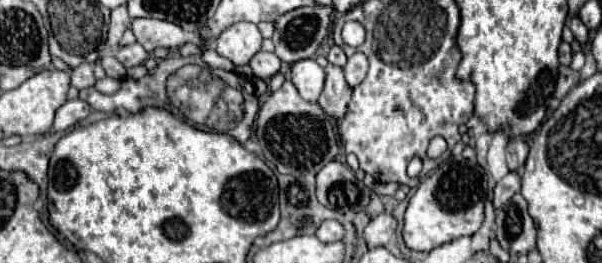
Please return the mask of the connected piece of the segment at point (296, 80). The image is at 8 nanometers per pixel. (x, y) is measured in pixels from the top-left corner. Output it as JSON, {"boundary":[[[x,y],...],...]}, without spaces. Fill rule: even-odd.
{"boundary":[[[314,59],[296,61],[292,65],[292,83],[304,101],[314,103],[324,89],[324,69]]]}

